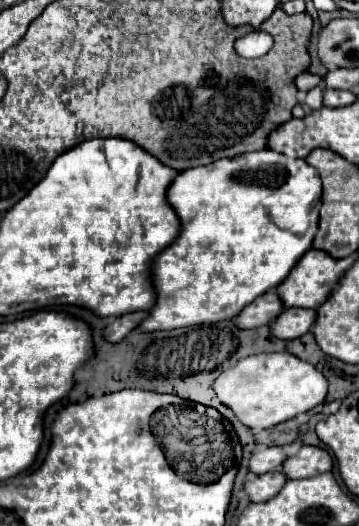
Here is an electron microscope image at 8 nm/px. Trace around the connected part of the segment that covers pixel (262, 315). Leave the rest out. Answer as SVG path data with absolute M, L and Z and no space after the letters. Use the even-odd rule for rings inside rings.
M269 290L265 294L261 294L259 298L255 298L251 304L247 304L235 318L233 324L241 330L249 330L249 328L259 328L259 326L267 326L269 322L273 322L273 318L277 318L277 314L283 310L283 304L277 296L275 290Z

